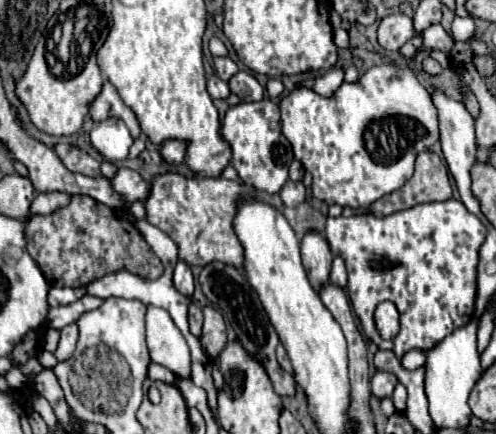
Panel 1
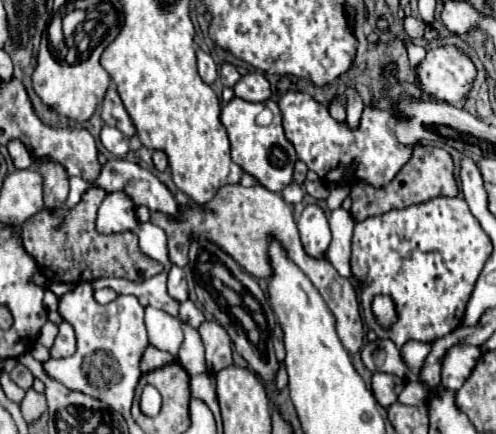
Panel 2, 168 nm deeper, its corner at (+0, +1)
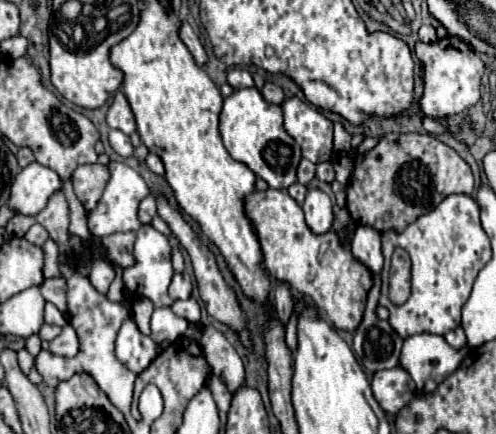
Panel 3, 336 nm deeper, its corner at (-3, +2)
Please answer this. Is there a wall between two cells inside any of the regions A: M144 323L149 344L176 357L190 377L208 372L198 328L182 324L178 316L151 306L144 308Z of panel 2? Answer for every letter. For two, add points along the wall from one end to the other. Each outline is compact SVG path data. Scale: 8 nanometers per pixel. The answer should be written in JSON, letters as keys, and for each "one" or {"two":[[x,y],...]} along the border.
{"A":{"two":[[182,324],[183,339],[176,356]]}}

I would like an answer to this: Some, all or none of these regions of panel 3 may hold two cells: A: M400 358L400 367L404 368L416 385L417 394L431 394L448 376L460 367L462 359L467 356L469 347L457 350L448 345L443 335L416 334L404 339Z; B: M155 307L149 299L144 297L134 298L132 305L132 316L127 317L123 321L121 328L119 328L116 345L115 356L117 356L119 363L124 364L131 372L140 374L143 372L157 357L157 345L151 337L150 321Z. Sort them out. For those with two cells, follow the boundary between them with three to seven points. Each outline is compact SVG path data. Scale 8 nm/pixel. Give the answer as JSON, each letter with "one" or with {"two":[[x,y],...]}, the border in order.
{"A":"one","B":{"two":[[131,316],[137,328],[150,337]]}}

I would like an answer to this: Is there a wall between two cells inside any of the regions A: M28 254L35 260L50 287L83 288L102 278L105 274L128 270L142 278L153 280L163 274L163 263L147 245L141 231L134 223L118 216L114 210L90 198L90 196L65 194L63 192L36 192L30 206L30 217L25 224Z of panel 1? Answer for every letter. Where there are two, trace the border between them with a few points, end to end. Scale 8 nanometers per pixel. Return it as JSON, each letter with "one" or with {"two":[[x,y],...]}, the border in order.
{"A":{"two":[[70,196],[63,206],[59,206],[49,213],[30,215]]}}

